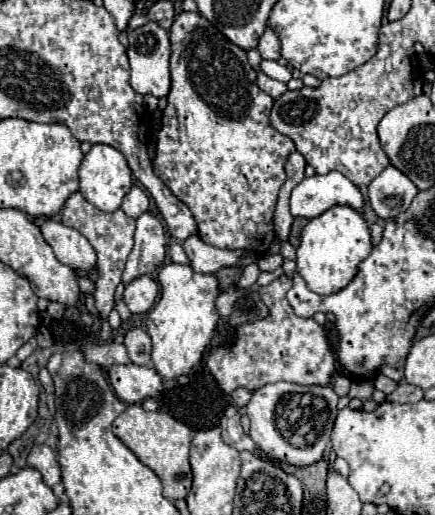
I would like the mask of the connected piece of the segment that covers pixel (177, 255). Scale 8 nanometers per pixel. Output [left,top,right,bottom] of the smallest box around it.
[169,241,189,265]

